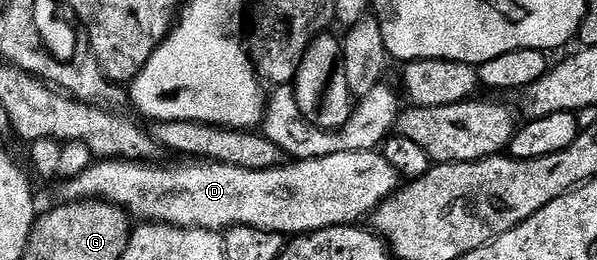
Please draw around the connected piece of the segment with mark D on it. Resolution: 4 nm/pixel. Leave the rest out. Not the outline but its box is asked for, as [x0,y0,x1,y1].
[61,150,398,236]

